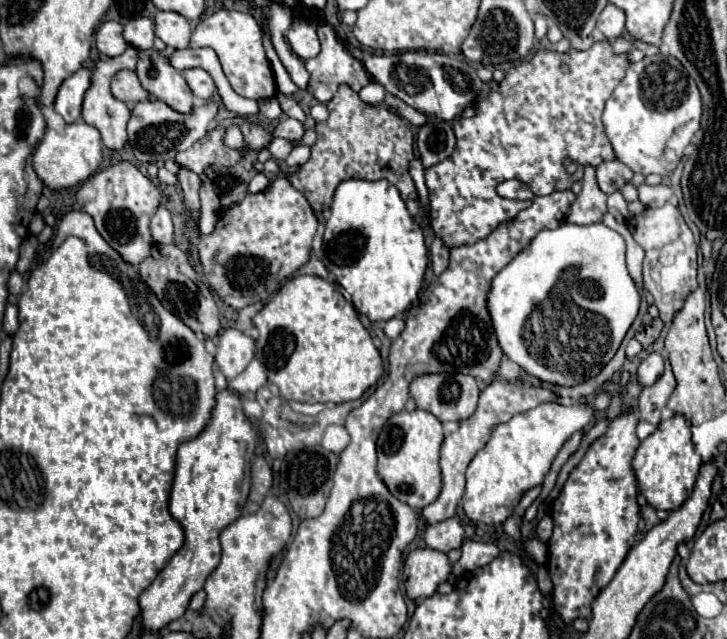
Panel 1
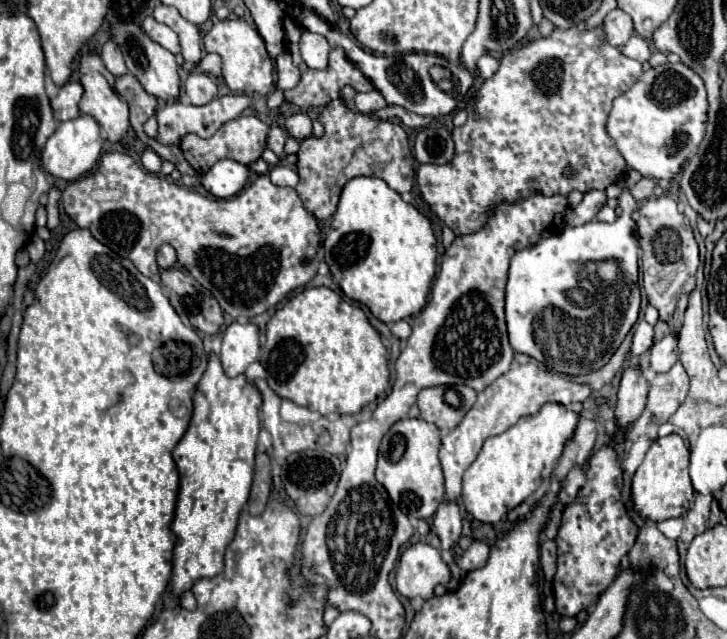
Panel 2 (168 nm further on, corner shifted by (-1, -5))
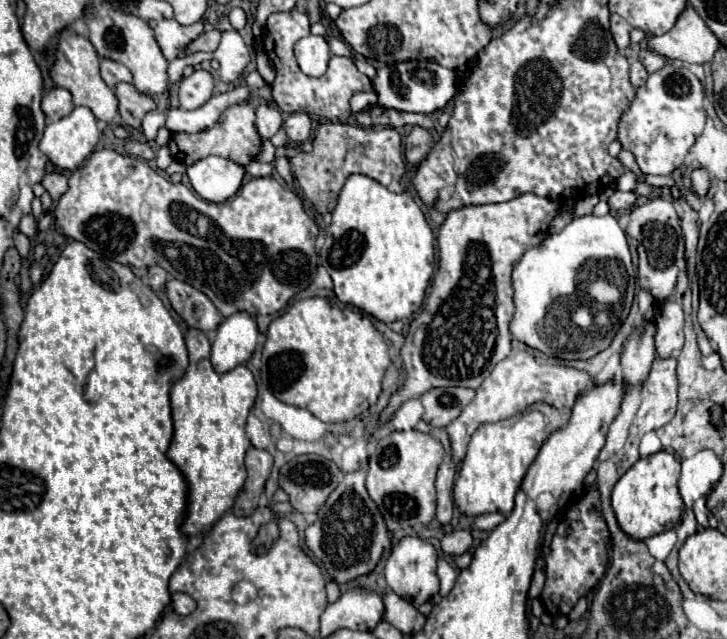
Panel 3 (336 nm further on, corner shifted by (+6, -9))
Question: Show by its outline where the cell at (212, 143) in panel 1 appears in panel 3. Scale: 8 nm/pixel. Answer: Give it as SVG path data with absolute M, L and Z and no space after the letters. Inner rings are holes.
M247 102L245 106L227 108L221 114L219 122L211 130L197 132L197 134L173 134L169 140L171 156L185 166L191 166L197 160L203 160L207 156L223 156L223 158L229 158L241 166L247 166L261 150L261 138L255 130L255 108L249 104L251 102Z

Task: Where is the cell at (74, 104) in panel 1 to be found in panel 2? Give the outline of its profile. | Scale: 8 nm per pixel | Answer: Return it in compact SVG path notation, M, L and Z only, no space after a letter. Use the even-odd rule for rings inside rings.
M68 82L60 88L56 98L52 98L52 110L54 118L60 120L72 120L72 116L80 116L78 102L82 98L82 84L80 82Z

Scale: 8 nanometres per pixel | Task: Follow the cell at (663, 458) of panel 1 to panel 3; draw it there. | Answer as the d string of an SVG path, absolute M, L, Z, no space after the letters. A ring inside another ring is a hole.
M659 450L653 456L639 458L625 476L619 478L619 482L613 488L613 510L617 516L619 526L631 536L631 538L647 538L665 530L671 530L681 512L685 510L681 494L677 490L681 462L673 452Z

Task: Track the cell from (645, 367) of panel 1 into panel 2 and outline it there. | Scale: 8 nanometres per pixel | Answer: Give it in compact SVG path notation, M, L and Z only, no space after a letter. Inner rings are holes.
M668 334L650 348L650 368L654 372L668 372L678 360L678 334Z

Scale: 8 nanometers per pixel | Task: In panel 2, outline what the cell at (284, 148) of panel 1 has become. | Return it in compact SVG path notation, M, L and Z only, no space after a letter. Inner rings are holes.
M270 124L270 130L268 130L268 148L274 150L280 158L286 158L284 154L284 142L286 142L288 134L278 126L278 124Z

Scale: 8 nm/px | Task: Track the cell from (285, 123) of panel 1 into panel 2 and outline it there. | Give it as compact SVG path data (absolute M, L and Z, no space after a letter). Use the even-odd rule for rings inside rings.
M292 114L290 118L286 118L286 132L290 136L294 136L298 142L302 142L304 138L308 138L312 134L312 120L308 114Z

